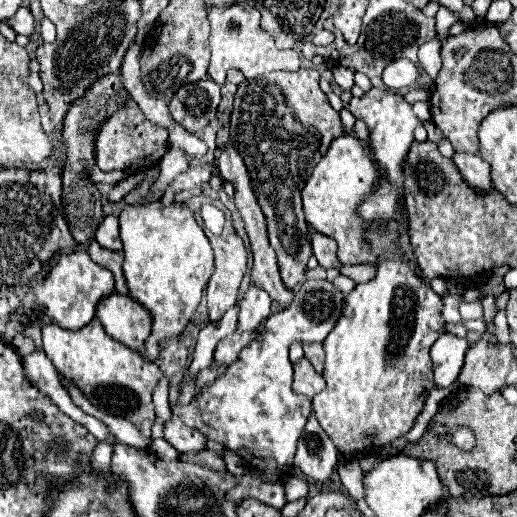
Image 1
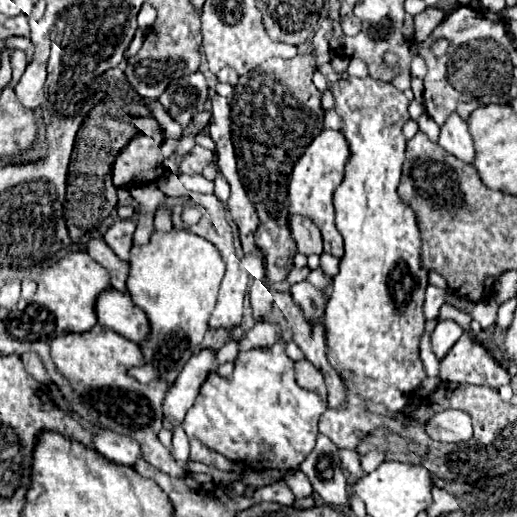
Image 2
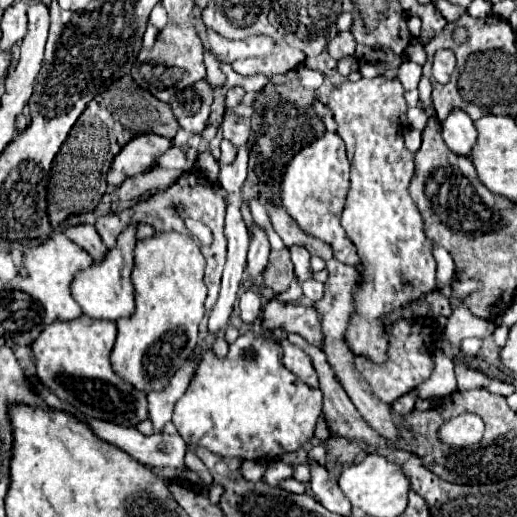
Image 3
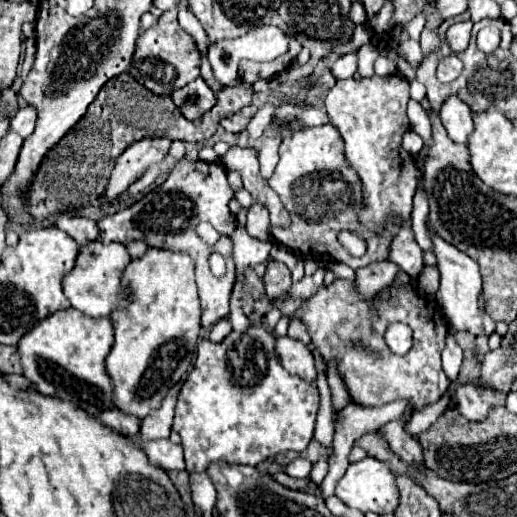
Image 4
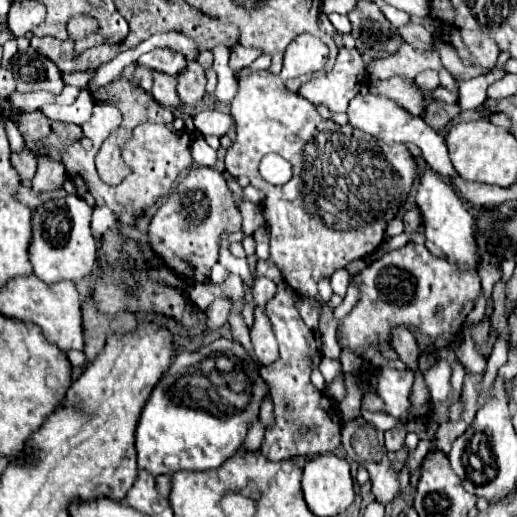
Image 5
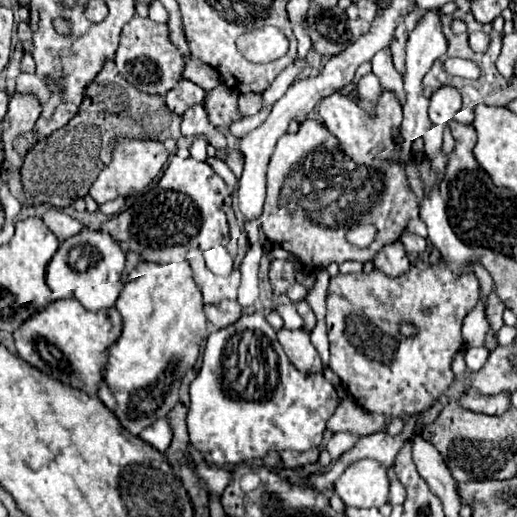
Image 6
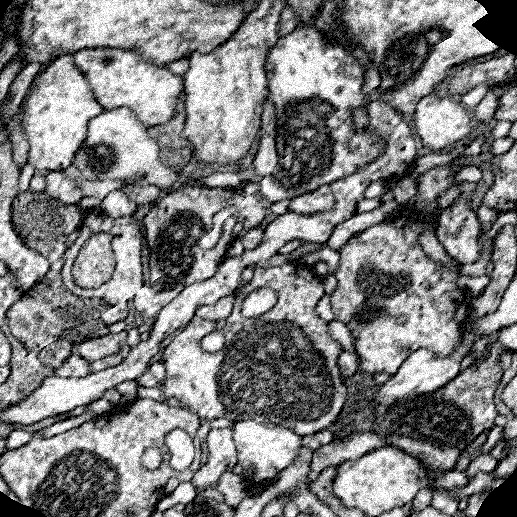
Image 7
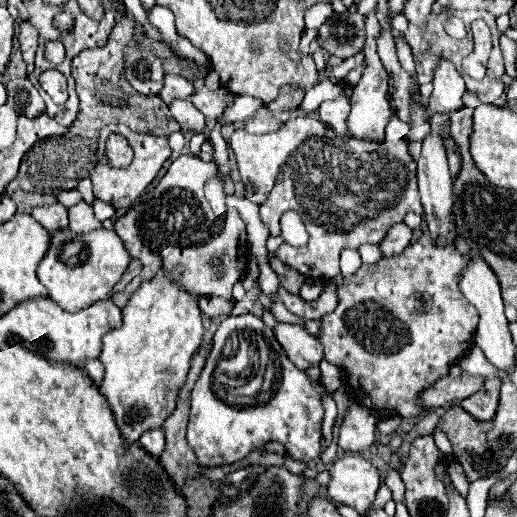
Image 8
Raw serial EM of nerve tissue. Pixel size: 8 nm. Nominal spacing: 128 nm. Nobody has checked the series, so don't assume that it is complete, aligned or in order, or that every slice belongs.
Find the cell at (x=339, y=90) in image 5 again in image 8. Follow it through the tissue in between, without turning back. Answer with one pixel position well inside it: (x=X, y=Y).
(x=336, y=113)

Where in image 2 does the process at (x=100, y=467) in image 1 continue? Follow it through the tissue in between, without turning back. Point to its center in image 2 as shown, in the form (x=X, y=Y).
(x=121, y=449)

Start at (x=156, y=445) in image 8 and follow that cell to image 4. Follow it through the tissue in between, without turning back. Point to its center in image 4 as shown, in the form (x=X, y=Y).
(x=158, y=425)

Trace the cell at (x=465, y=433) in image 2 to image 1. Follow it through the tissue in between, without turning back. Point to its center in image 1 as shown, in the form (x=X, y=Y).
(x=463, y=438)

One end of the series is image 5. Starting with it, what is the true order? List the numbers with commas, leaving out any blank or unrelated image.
5, 7, 8, 6, 4, 3, 2, 1

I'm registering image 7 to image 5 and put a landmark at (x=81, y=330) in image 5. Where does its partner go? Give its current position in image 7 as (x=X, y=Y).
(x=162, y=92)

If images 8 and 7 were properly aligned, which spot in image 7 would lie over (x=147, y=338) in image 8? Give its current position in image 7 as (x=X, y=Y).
(x=215, y=116)

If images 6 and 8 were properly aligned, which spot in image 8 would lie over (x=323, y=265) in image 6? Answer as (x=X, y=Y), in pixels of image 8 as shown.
(x=324, y=264)

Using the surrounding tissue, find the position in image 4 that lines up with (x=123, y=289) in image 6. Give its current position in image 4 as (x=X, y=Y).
(x=115, y=292)

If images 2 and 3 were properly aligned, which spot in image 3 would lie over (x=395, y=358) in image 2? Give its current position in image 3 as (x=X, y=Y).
(x=403, y=366)

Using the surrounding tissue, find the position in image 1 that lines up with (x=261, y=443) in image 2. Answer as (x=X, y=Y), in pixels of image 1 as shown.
(x=253, y=435)

